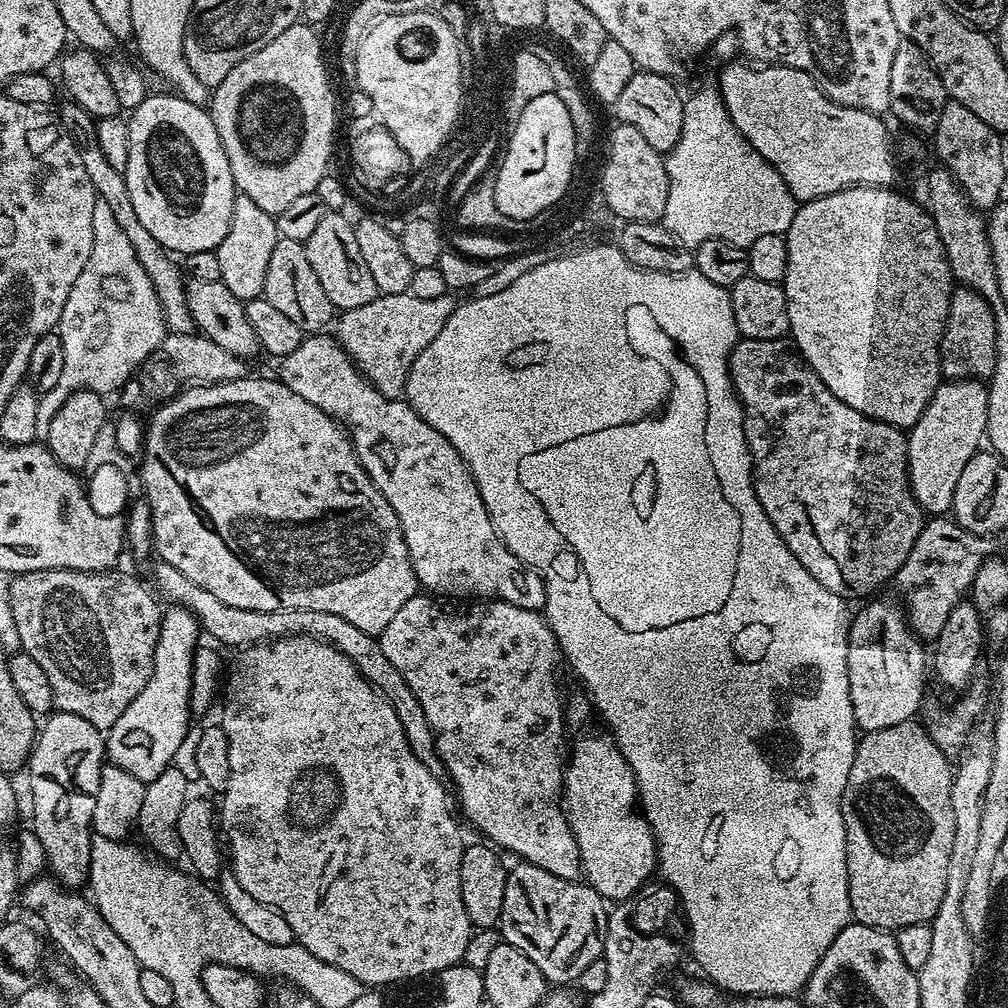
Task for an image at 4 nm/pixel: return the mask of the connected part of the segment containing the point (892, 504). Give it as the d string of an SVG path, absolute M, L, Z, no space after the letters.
M737 339L732 347L732 352L728 355L728 375L732 377L732 389L735 390L740 404L744 407L744 433L748 443L748 453L752 456L752 485L756 491L758 502L762 502L762 510L770 518L774 530L786 542L790 554L826 586L834 594L845 598L852 596L864 596L868 598L873 595L875 588L880 588L884 583L891 581L895 577L896 571L906 562L906 554L914 550L914 542L918 542L918 534L924 529L926 523L926 513L920 508L918 502L912 493L912 487L908 481L908 437L899 428L893 424L887 424L881 420L870 418L854 406L846 406L818 378L818 374L812 369L803 356L794 351L793 345L787 339L779 340L745 340Z

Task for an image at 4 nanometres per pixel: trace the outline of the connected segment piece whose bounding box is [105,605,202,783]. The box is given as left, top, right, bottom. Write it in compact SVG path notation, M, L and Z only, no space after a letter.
M177 605L167 607L160 619L158 642L155 643L154 664L150 678L138 692L137 698L126 706L114 726L107 729L105 735L105 755L109 763L121 766L130 774L144 783L158 778L164 769L171 767L176 752L192 722L189 692L191 690L191 672L193 670L193 656L199 645L198 636L202 630L190 611Z

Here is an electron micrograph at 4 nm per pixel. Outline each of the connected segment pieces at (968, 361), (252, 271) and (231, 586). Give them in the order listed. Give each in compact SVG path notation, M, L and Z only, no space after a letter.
M957 287L950 298L948 326L940 339L940 370L950 380L983 381L992 375L996 357L996 323L992 307L973 288Z
M237 195L230 214L230 230L226 230L226 238L222 238L220 245L214 249L220 267L219 279L234 298L247 302L263 297L270 254L274 254L274 246L279 239L275 215L262 210L262 206L250 198Z
M252 374L221 384L193 383L155 410L152 421L146 424L142 459L138 464L138 480L144 483L142 496L147 500L152 515L152 547L161 561L184 574L190 582L202 586L202 590L210 590L218 602L238 606L238 610L323 610L346 618L346 622L358 626L358 630L366 630L366 634L379 637L394 614L398 614L398 610L402 610L402 606L418 594L414 566L410 562L406 538L400 529L398 514L394 514L394 506L386 502L378 486L374 486L366 474L345 429L318 410L318 406L294 394L290 386L278 378L267 380L264 376Z

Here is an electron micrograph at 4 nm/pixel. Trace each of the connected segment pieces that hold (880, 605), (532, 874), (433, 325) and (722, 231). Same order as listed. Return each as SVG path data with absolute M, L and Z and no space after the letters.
M872 598L860 613L851 617L848 626L848 673L850 674L850 702L854 706L854 718L861 733L886 730L886 726L898 726L898 722L913 719L924 700L924 683L930 680L930 656L924 653L925 645L908 624L905 609L892 600Z
M516 862L516 865L508 868L506 894L502 894L502 914L498 928L503 941L526 954L550 984L556 980L576 982L587 966L603 957L607 913L604 897L588 883L558 878L550 874L550 870L542 870L542 866Z
M409 291L389 296L378 294L374 302L366 302L366 306L346 308L339 313L334 324L334 339L344 347L344 353L356 363L358 371L387 400L399 400L404 396L404 387L418 354L438 338L442 326L452 317L458 303L454 296L414 298Z
M715 79L706 81L692 97L689 95L685 99L682 134L664 156L664 165L668 175L668 193L662 223L670 234L689 245L725 240L747 246L762 238L762 234L784 236L790 230L790 222L794 222L798 201L790 194L782 174L778 174L778 170L774 170L774 166L770 166L770 162L766 162L766 158L762 158L762 154L742 138L726 110L724 99L720 97L720 86Z

